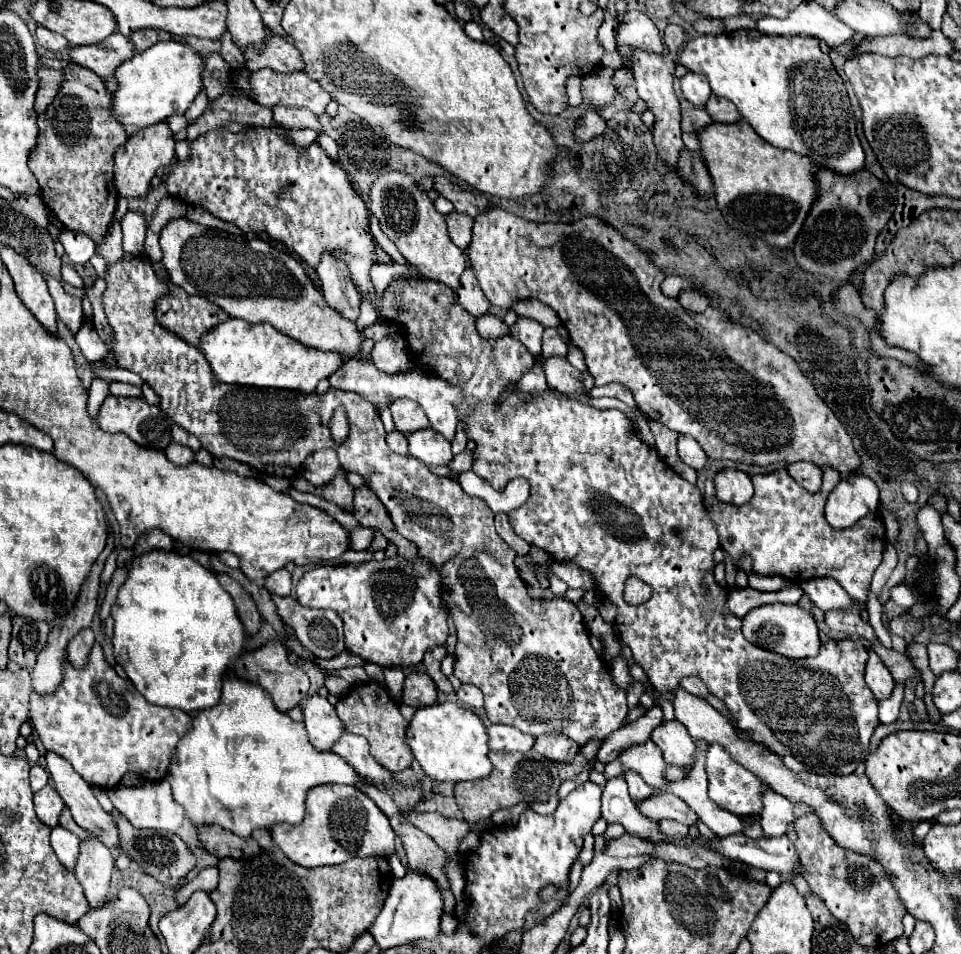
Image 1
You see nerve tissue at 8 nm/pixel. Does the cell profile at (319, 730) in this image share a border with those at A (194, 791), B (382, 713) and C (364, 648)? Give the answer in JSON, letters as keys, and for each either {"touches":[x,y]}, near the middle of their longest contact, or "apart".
{"A":{"touches":[310,742]},"B":{"touches":[340,718]},"C":"apart"}

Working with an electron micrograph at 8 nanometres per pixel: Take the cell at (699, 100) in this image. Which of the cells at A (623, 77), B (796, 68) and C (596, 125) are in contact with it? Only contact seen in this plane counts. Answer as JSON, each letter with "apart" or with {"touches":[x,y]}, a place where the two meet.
{"A":"apart","B":{"touches":[704,77]},"C":"apart"}

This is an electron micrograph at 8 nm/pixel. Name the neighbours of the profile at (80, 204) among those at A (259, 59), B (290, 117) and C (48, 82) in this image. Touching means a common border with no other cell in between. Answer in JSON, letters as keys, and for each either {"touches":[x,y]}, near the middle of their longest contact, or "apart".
{"A":"apart","B":"apart","C":{"touches":[56,94]}}

